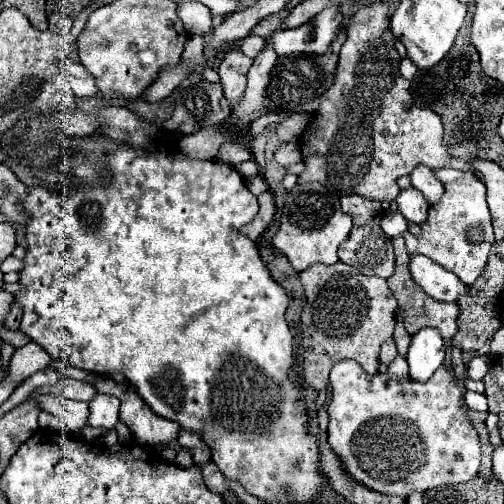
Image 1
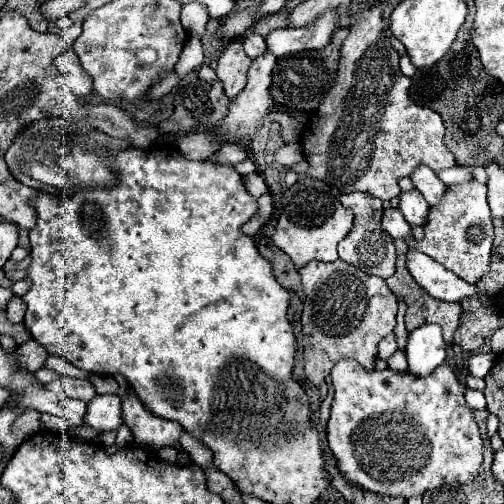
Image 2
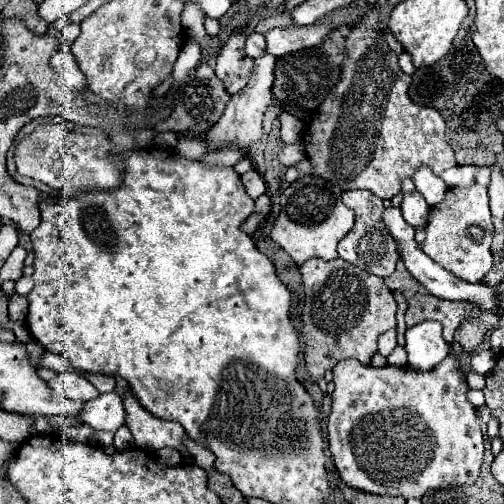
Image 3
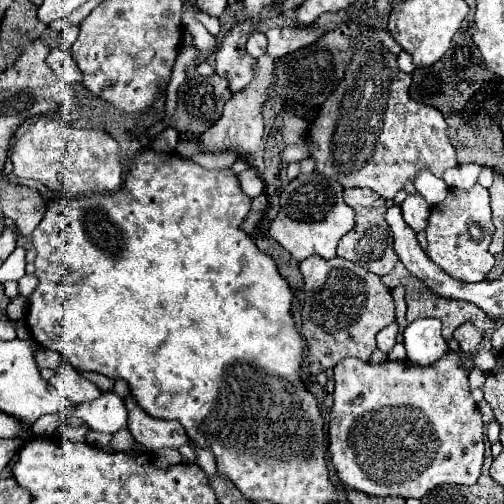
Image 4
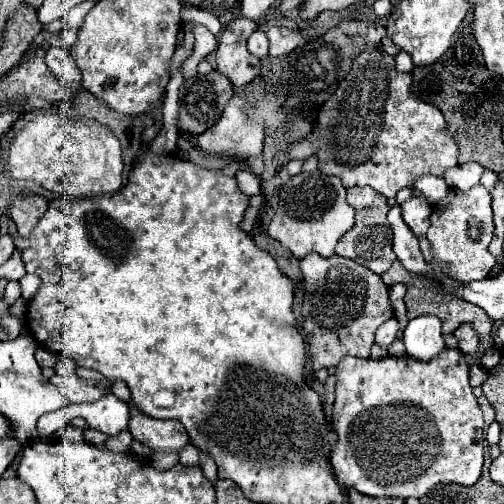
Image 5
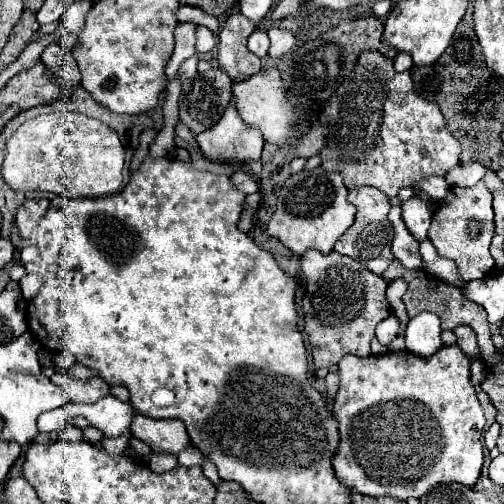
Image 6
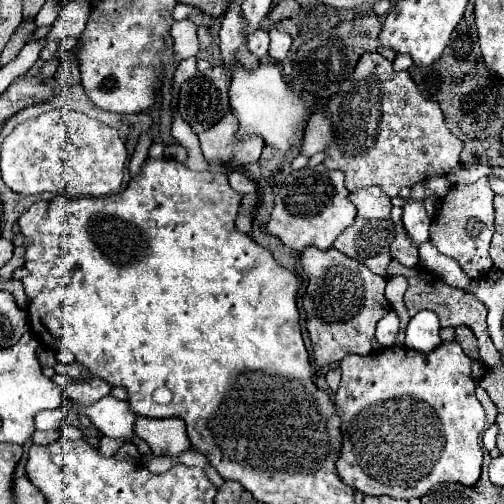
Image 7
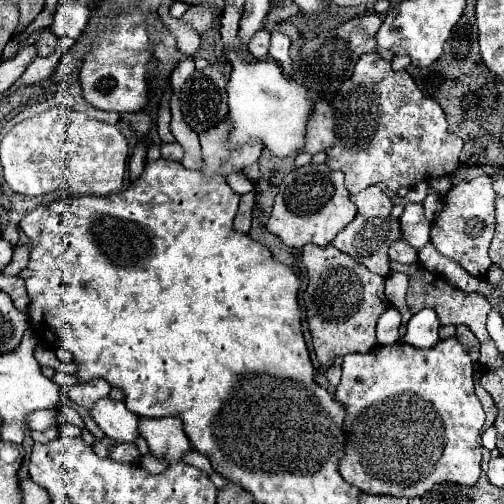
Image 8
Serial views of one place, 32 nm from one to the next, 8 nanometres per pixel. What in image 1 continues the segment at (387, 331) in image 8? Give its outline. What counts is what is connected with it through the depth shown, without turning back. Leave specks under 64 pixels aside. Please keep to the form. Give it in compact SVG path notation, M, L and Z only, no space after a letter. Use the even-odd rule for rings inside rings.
M388 338L388 340L380 346L380 362L390 364L390 362L394 360L394 356L396 356L396 354L398 354L396 344L394 344L394 340L392 340L392 338Z

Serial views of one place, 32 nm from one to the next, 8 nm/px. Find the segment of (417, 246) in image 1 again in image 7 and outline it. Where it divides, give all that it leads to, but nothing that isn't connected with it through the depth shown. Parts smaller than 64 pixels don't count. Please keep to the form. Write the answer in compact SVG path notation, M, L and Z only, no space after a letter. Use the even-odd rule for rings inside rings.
M480 178L474 184L456 184L452 190L442 198L440 212L434 216L430 226L430 242L438 248L440 254L454 258L462 270L474 278L486 278L488 270L492 268L492 260L488 254L490 240L494 234L494 192L490 190L488 178Z

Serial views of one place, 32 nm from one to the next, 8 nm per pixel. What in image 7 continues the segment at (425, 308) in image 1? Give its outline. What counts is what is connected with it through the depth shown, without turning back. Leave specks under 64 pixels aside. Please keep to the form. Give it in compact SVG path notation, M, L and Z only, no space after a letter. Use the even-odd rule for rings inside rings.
M392 260L390 266L388 266L388 278L390 278L390 276L396 276L396 274L402 274L402 276L408 278L408 290L406 290L404 302L406 302L406 308L408 308L410 316L414 316L416 312L428 308L428 310L432 310L432 312L438 314L442 328L446 328L446 326L454 326L454 328L456 328L456 326L460 326L460 324L468 326L468 328L476 334L478 340L479 360L483 362L484 366L488 366L488 368L500 366L500 364L502 364L502 360L500 360L502 354L494 348L492 338L490 338L490 334L488 334L488 330L486 330L486 314L488 314L486 304L480 302L474 294L468 294L468 292L464 292L464 290L460 290L460 288L448 286L448 284L446 284L442 278L438 278L436 274L430 274L430 272L428 272L428 274L420 274L420 272L422 272L420 268L402 266L402 264L396 262L396 260Z

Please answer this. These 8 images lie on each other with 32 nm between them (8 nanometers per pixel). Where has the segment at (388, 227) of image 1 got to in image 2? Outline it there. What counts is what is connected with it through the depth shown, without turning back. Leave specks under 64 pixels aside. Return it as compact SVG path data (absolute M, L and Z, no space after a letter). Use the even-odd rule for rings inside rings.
M388 208L384 210L384 216L382 216L382 224L386 228L386 232L392 236L392 238L402 238L408 242L408 238L412 238L412 226L404 220L402 212L398 208Z

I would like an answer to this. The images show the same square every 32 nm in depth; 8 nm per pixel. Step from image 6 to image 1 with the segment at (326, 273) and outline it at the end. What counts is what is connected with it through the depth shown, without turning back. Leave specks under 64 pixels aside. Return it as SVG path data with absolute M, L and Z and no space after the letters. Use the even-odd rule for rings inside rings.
M344 262L336 264L312 264L300 272L300 280L306 292L306 306L302 310L302 346L304 346L304 380L314 390L322 390L328 386L328 374L334 366L334 360L340 362L344 358L356 360L368 374L376 374L380 344L388 340L394 332L396 324L396 308L398 302L392 296L384 278L364 276L352 270L352 266Z

